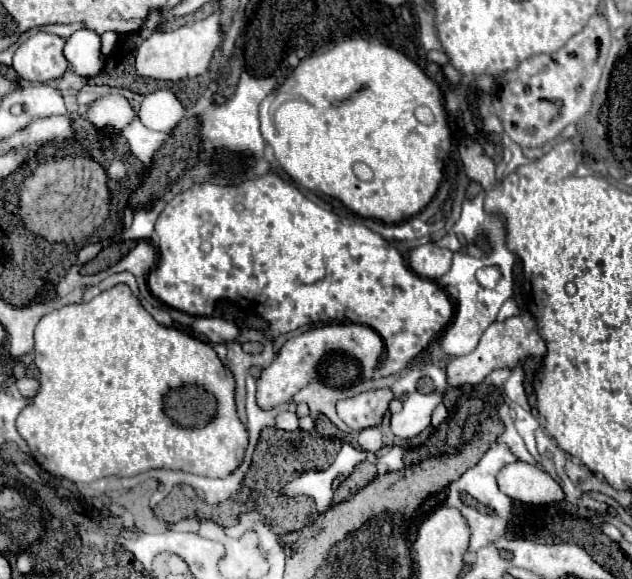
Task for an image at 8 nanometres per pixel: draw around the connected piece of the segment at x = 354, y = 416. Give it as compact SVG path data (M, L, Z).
M389 387L365 391L349 399L337 401L337 415L355 431L377 427L391 399L393 399L393 391Z

